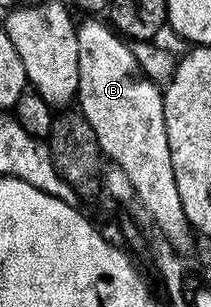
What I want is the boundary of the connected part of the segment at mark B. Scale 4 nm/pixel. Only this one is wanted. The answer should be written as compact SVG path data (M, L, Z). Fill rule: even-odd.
M98 18L86 21L86 25L78 28L80 86L77 107L88 126L96 130L103 157L113 167L128 174L137 203L142 203L143 210L175 244L175 249L186 248L192 229L184 214L184 202L180 202L176 170L172 170L172 146L168 146L163 89L144 78L133 47L109 23L101 24L102 20Z

